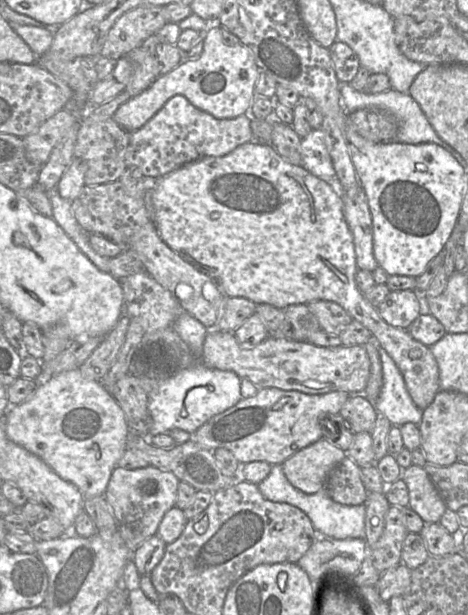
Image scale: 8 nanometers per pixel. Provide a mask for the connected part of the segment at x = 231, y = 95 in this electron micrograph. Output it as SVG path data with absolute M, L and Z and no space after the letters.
M219 19L209 24L207 32L200 32L204 42L200 58L160 75L148 89L121 104L113 115L120 126L130 133L140 129L175 95L185 96L192 105L217 119L232 119L250 112L260 73L253 51L242 43L226 45L220 33Z

